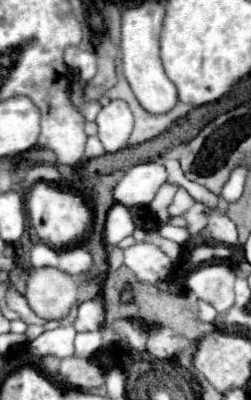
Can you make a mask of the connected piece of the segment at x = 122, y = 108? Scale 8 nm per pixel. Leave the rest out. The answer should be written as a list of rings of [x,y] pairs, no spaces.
[[[111,101],[97,115],[99,139],[107,153],[115,153],[127,147],[127,139],[133,129],[133,115],[125,101]]]

